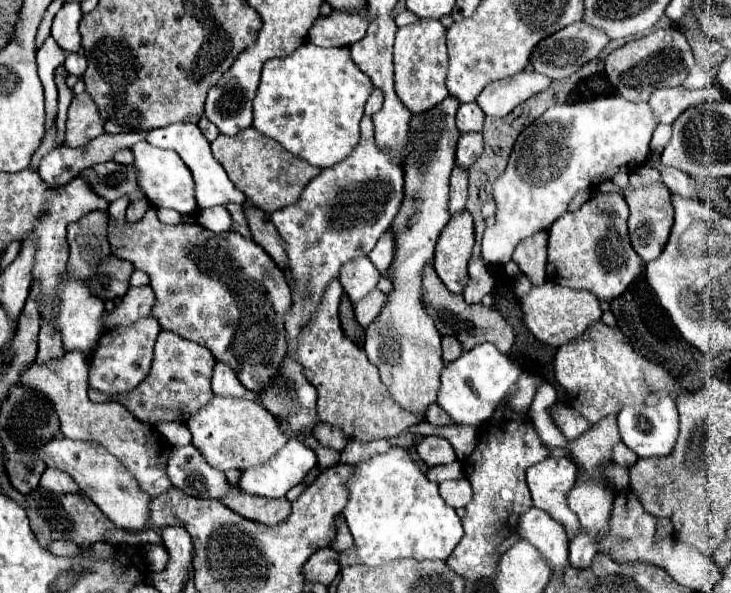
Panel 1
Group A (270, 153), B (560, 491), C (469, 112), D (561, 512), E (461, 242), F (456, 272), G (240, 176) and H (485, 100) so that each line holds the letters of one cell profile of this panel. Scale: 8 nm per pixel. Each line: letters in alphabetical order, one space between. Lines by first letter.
A G
B D
C
E F
H

